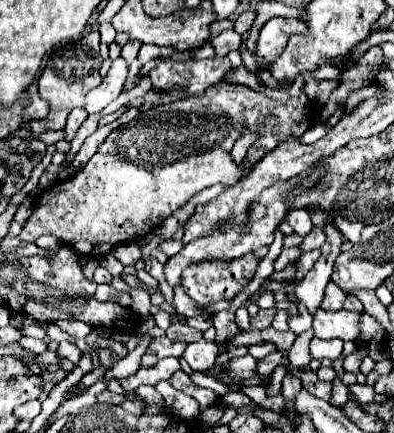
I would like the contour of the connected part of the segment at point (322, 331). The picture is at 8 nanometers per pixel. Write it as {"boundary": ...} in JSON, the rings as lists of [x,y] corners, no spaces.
{"boundary":[[[317,310],[315,320],[313,320],[313,332],[317,338],[331,340],[331,338],[341,338],[341,340],[357,340],[359,330],[359,312],[349,312],[349,310]]]}

